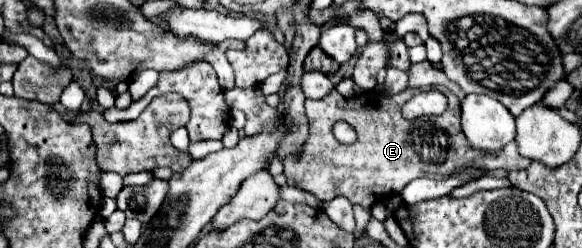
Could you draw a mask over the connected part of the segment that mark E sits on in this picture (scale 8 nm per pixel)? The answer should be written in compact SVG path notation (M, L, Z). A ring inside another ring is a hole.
M434 85L428 89L438 89L448 97L448 109L442 115L434 115L434 117L418 117L418 119L404 119L400 109L402 109L402 93L398 95L382 95L382 93L374 93L374 91L366 91L366 93L358 93L354 97L342 97L336 89L332 89L326 97L322 99L306 99L306 117L310 123L310 135L302 145L302 151L298 151L296 155L288 155L288 159L284 159L284 173L288 179L296 179L298 185L302 189L308 189L310 193L314 193L318 199L322 201L330 201L336 195L344 195L350 199L350 203L360 203L362 207L372 207L376 201L370 201L370 193L372 199L380 199L380 197L392 197L392 195L400 195L402 189L418 177L434 177L434 179L448 179L456 173L462 173L466 169L484 169L484 171L494 171L494 169L506 169L508 173L514 169L526 169L530 165L530 159L522 157L518 153L518 145L516 141L508 143L508 147L504 147L504 151L498 151L496 155L486 153L486 151L476 151L474 147L468 147L468 141L464 139L462 127L460 127L460 101L454 97L454 93L446 87ZM336 121L346 121L350 123L356 133L358 139L354 145L340 145L334 137L332 137L332 125Z

